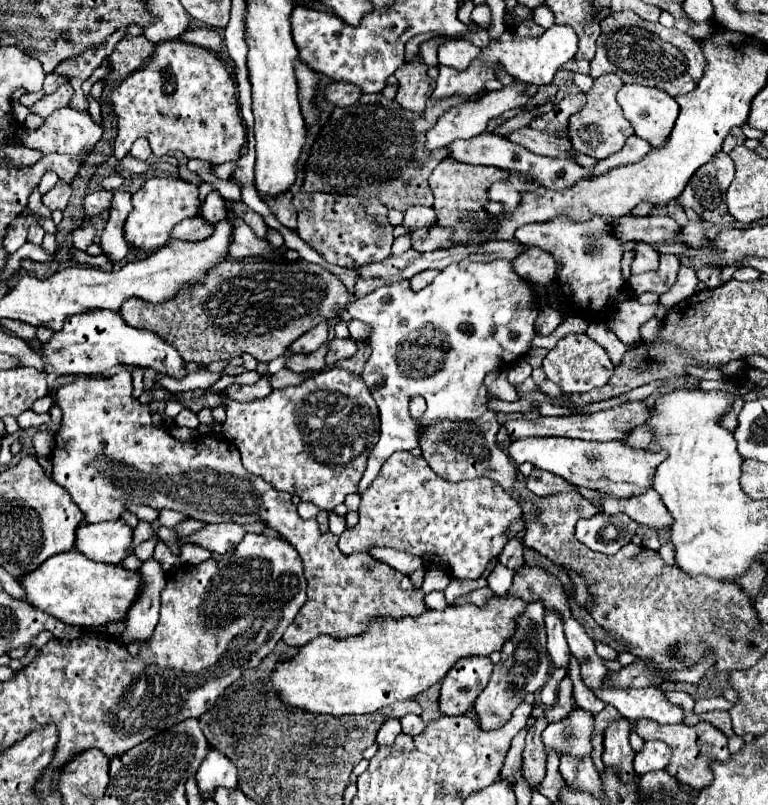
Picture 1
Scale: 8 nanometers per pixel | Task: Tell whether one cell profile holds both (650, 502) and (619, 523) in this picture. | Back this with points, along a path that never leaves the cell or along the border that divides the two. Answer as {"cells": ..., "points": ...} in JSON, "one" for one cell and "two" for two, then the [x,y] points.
{"cells":"two","points":[[604,513],[606,513],[607,515],[614,515],[619,513],[627,514],[630,518],[632,518],[632,520],[638,522],[639,525]]}

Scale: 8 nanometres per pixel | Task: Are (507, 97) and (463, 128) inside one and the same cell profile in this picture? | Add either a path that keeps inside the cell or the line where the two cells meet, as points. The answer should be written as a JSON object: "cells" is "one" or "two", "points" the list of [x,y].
{"cells":"one","points":[[485,110]]}

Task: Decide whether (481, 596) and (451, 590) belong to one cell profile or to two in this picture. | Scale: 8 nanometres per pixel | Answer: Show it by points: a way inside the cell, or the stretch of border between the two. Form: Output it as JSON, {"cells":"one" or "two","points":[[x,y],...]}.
{"cells":"two","points":[[456,605],[458,598],[464,597],[466,594],[471,594],[472,592],[474,592],[474,590],[479,590],[480,588],[487,587]]}

